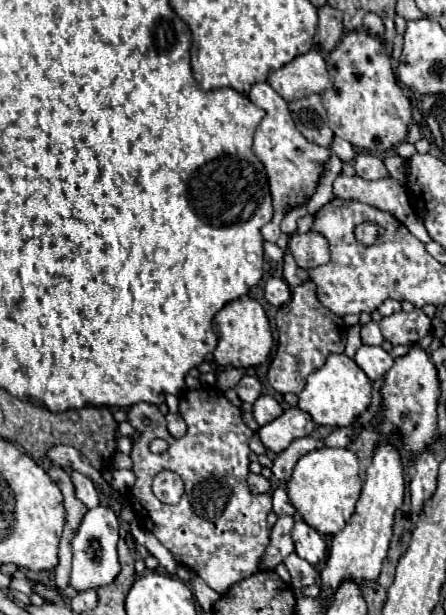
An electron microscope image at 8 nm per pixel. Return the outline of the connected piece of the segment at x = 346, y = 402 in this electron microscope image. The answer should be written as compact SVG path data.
M344 353L328 355L326 363L308 375L304 391L298 395L298 407L312 415L312 419L320 425L328 427L346 427L352 419L362 415L372 401L372 381L368 375L356 365L356 361Z

